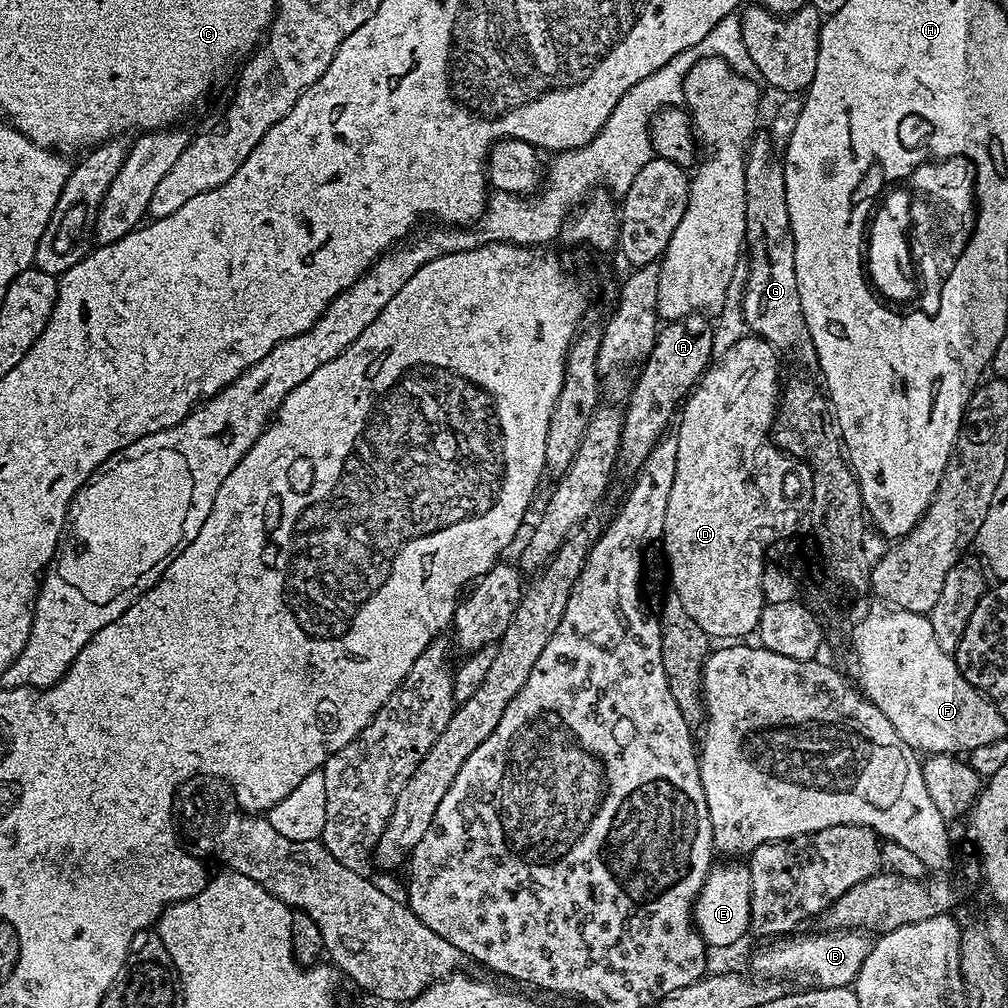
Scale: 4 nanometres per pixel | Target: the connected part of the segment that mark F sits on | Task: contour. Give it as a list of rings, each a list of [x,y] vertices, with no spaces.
[[[880,602],[873,603],[869,606],[868,613],[853,626],[852,630],[850,628],[850,644],[852,640],[852,652],[856,655],[856,676],[860,679],[858,688],[872,705],[882,714],[886,714],[886,718],[894,726],[894,730],[904,747],[917,754],[969,754],[978,746],[986,746],[987,743],[992,743],[995,740],[1005,739],[1006,721],[1002,718],[1002,714],[994,707],[988,697],[983,696],[974,686],[970,686],[970,682],[966,682],[966,678],[958,670],[953,653],[942,650],[942,646],[938,646],[938,638],[934,638],[934,626],[930,626],[927,615],[911,613],[910,610],[895,606],[888,607]]]

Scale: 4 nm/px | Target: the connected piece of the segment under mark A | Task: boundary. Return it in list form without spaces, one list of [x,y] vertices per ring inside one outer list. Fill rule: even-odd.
[[[691,312],[680,320],[669,320],[656,333],[656,341],[650,350],[648,359],[639,369],[640,377],[628,396],[628,404],[624,408],[624,425],[620,435],[620,455],[618,468],[628,478],[635,477],[640,471],[642,462],[650,450],[665,435],[668,419],[677,415],[682,401],[691,389],[700,382],[701,376],[708,371],[714,357],[712,347],[713,321],[707,315]]]

